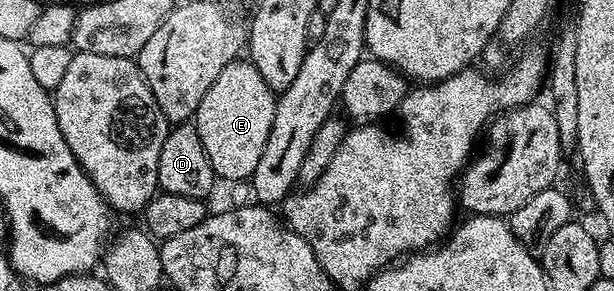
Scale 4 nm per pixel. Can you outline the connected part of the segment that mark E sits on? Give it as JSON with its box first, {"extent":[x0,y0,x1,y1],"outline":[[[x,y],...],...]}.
{"extent":[195,59,277,181],"outline":[[[248,59],[232,60],[223,74],[211,82],[211,90],[207,90],[203,102],[199,102],[195,123],[214,177],[245,181],[252,177],[255,166],[259,166],[263,146],[267,146],[267,134],[271,134],[271,122],[275,122],[276,105],[277,96]]]}

